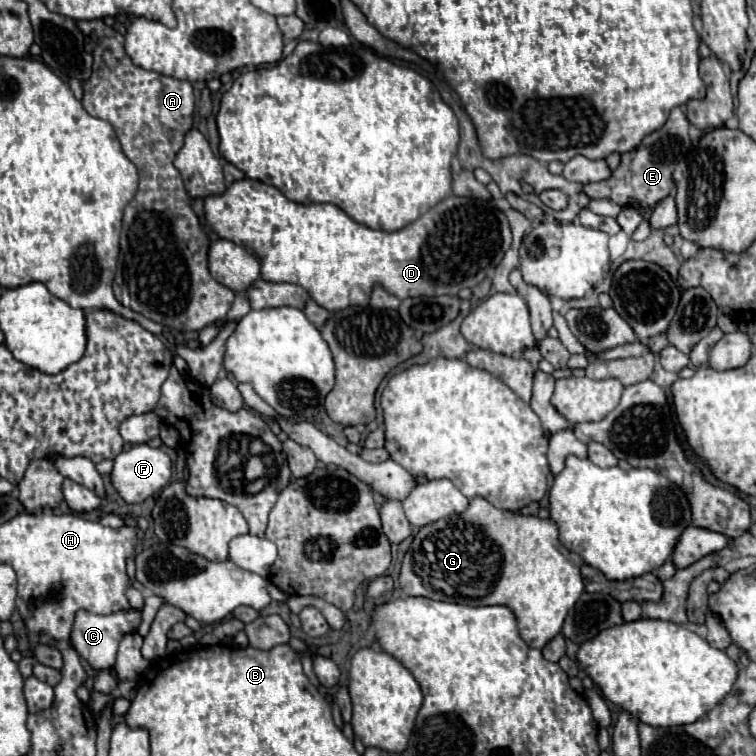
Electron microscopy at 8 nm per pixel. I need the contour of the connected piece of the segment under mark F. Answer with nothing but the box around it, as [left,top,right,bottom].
[111,445,171,503]

